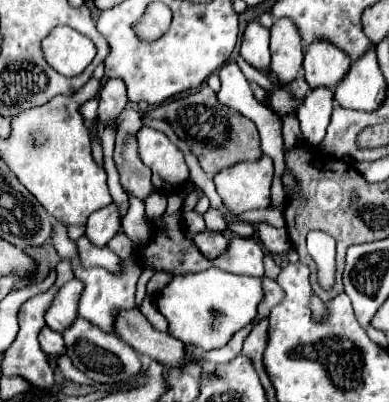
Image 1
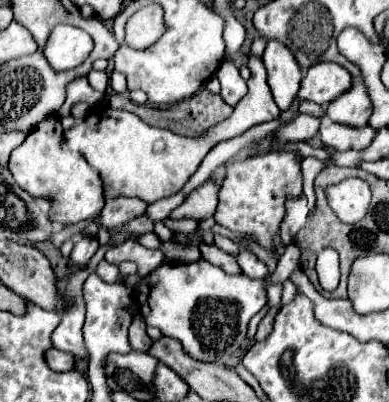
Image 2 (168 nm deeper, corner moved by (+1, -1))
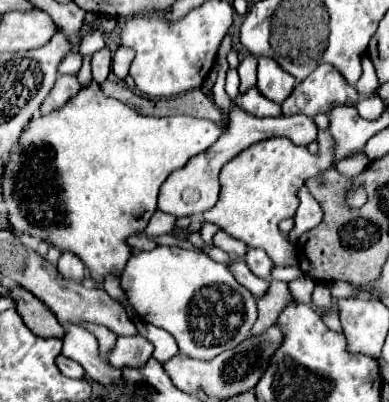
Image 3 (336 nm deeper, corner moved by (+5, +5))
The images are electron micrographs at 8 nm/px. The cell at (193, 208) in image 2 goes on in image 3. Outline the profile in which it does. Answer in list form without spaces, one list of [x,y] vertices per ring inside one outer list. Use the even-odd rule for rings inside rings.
[[[232,100],[228,134],[224,134],[224,138],[218,138],[216,144],[212,144],[210,150],[192,158],[192,162],[188,162],[188,166],[184,166],[184,170],[176,170],[176,174],[172,174],[172,178],[168,178],[168,182],[164,182],[164,186],[160,188],[158,208],[162,212],[174,214],[178,218],[180,216],[202,214],[216,204],[218,192],[220,192],[218,174],[220,174],[222,166],[228,160],[232,160],[236,154],[240,154],[242,150],[246,150],[252,144],[258,144],[258,142],[262,142],[266,138],[274,138],[274,136],[284,136],[284,138],[290,138],[294,144],[308,146],[310,142],[316,140],[316,132],[318,132],[318,128],[316,128],[314,120],[304,116],[304,114],[278,116],[278,118],[252,118],[250,114],[244,114],[244,112],[236,110],[236,102]]]

